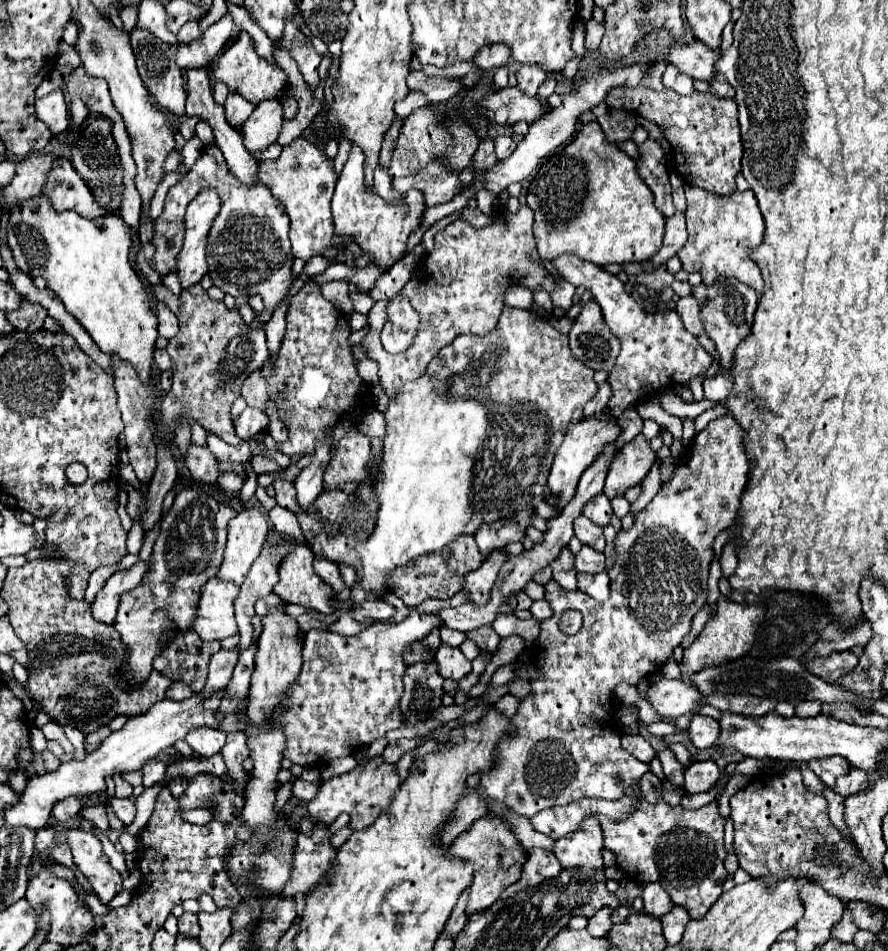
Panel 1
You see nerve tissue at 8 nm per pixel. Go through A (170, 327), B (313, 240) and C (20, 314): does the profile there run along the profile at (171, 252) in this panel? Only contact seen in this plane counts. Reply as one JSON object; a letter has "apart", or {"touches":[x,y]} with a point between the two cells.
{"A":"apart","B":{"touches":[284,210]},"C":"apart"}

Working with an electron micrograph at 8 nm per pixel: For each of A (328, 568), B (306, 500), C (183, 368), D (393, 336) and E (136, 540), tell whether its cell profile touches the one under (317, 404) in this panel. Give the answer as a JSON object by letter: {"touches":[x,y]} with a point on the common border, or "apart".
{"A":"apart","B":{"touches":[317,442]},"C":{"touches":[250,373]},"D":"apart","E":"apart"}

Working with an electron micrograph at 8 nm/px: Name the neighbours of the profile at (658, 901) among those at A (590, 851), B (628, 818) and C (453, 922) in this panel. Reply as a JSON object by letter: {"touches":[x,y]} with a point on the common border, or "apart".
{"A":"apart","B":{"touches":[663,889]},"C":"apart"}

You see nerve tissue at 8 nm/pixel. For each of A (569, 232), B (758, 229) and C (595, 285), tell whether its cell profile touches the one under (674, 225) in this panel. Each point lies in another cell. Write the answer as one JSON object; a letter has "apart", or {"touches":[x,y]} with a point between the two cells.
{"A":{"touches":[662,240]},"B":{"touches":[686,232]},"C":"apart"}

